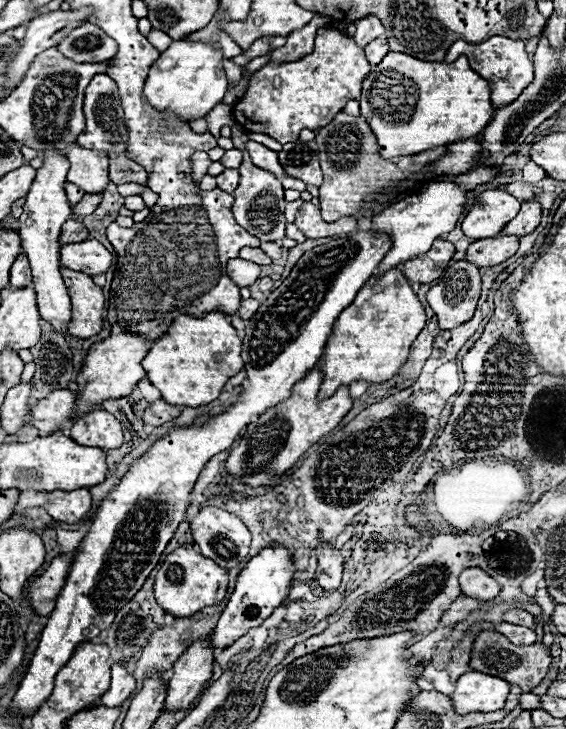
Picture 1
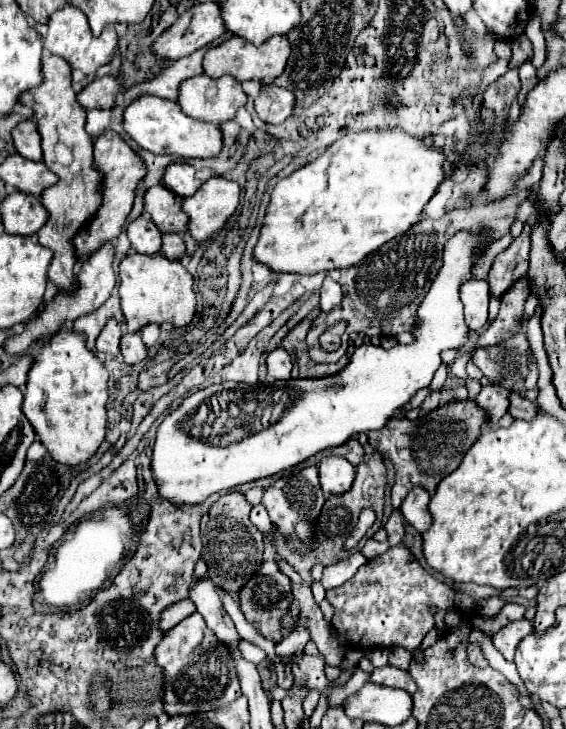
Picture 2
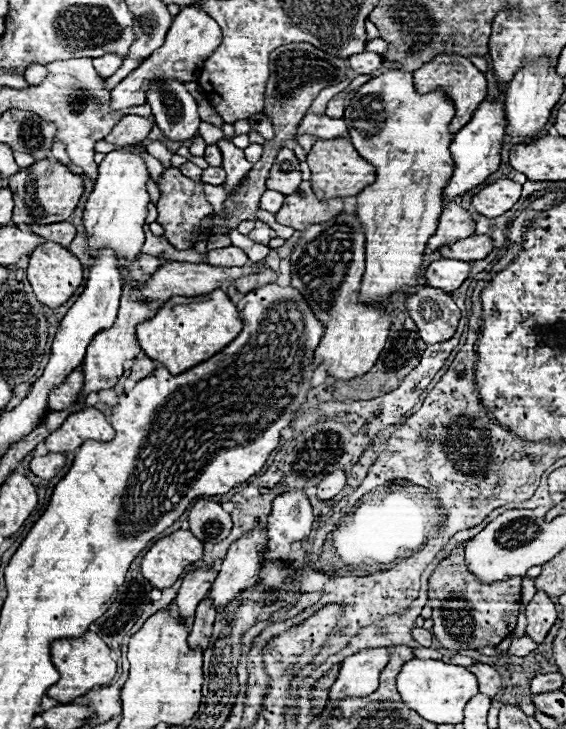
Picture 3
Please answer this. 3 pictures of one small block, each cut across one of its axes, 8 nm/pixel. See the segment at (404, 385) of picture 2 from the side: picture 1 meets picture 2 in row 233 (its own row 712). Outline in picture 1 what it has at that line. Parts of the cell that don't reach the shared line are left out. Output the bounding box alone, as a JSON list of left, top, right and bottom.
[452,670,510,712]

